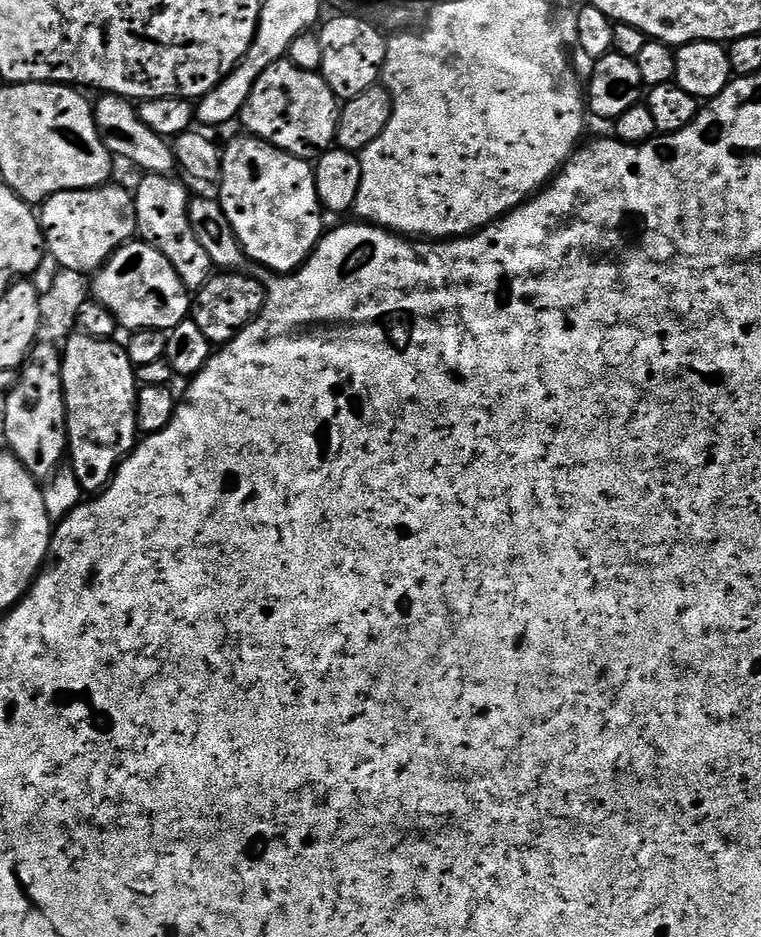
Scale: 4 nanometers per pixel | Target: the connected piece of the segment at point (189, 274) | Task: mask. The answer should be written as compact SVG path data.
M144 174L139 177L140 185L134 188L136 197L136 230L139 239L145 244L153 244L158 251L178 270L178 278L182 278L184 285L188 287L189 293L194 294L208 277L213 275L214 265L210 254L206 254L202 242L194 238L194 230L190 226L190 214L188 206L190 195L179 184L172 180L171 175L158 176L155 174Z

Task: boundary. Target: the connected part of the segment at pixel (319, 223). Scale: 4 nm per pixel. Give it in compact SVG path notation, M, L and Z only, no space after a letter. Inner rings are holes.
M240 134L237 140L230 141L228 148L226 144L222 155L224 161L218 181L218 199L222 210L226 210L226 218L230 218L230 226L234 226L234 234L244 248L245 257L251 263L253 260L269 268L272 274L298 271L308 261L326 231L326 209L318 198L315 167L301 156L283 152L257 136L247 134Z

